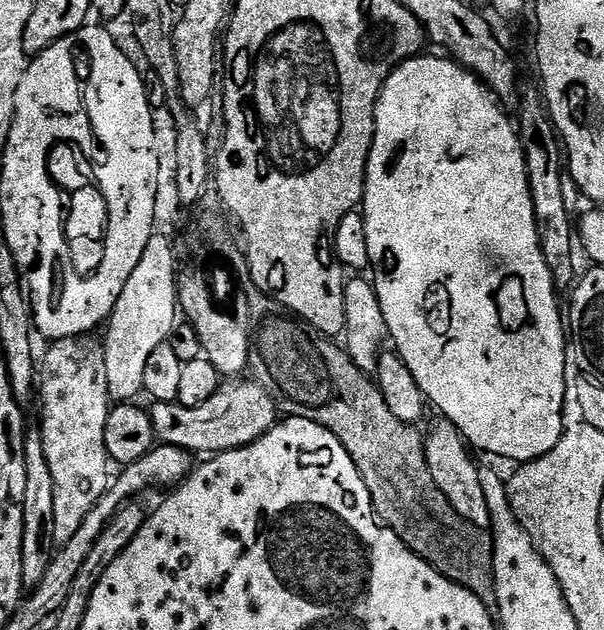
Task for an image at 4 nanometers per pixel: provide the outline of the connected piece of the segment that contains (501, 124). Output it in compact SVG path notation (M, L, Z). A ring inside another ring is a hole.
M423 53L415 55L413 59L406 59L387 79L385 85L382 86L382 92L378 95L378 104L374 110L374 140L372 141L372 149L368 157L368 165L366 166L366 191L362 195L360 204L360 214L364 225L366 226L366 236L368 237L368 257L370 258L370 267L374 271L372 276L372 284L375 289L376 297L379 298L380 309L383 310L384 321L387 322L389 331L389 342L393 350L397 352L399 358L406 363L412 376L416 379L416 385L425 395L425 398L435 403L440 410L443 411L445 418L453 423L459 436L471 448L479 447L482 451L487 451L490 455L499 455L502 459L511 459L514 465L531 463L533 459L538 459L541 455L547 455L552 449L556 449L556 445L560 441L564 430L564 422L562 423L562 410L566 407L566 339L568 343L568 331L564 326L564 311L558 308L558 295L554 285L554 278L548 269L548 261L542 252L542 242L538 236L538 222L536 221L536 213L534 212L534 198L530 192L530 178L528 177L528 169L526 168L526 150L522 147L519 128L512 120L506 116L507 108L503 106L497 95L482 82L478 76L462 66L461 63L453 58L445 57L441 59L438 55L429 55Z

